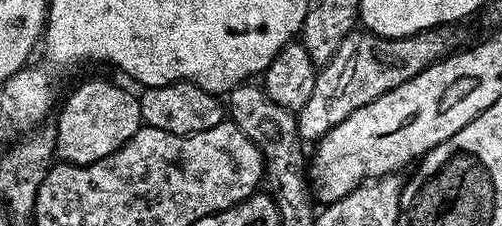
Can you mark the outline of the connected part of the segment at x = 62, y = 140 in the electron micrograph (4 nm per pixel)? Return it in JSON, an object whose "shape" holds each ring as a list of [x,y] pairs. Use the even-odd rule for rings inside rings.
{"shape":[[[102,78],[82,83],[67,96],[66,103],[64,98],[62,111],[61,106],[57,111],[59,159],[71,166],[87,166],[119,150],[144,125],[138,100],[137,93]]]}

